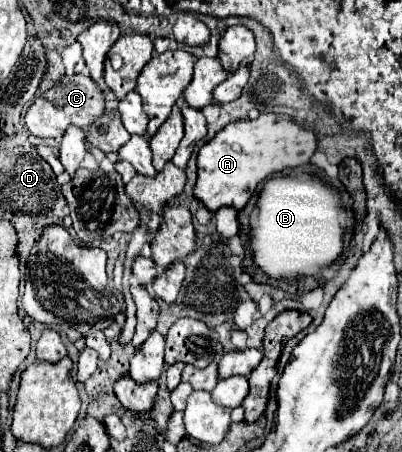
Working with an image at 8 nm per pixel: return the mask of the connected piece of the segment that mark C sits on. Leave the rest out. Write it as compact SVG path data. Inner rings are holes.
M72 75L64 77L52 89L36 97L36 101L26 111L26 127L36 137L60 141L62 133L66 133L70 125L78 125L86 133L86 129L90 129L90 125L94 123L94 117L100 117L102 111L104 111L104 95L100 87L86 75Z

